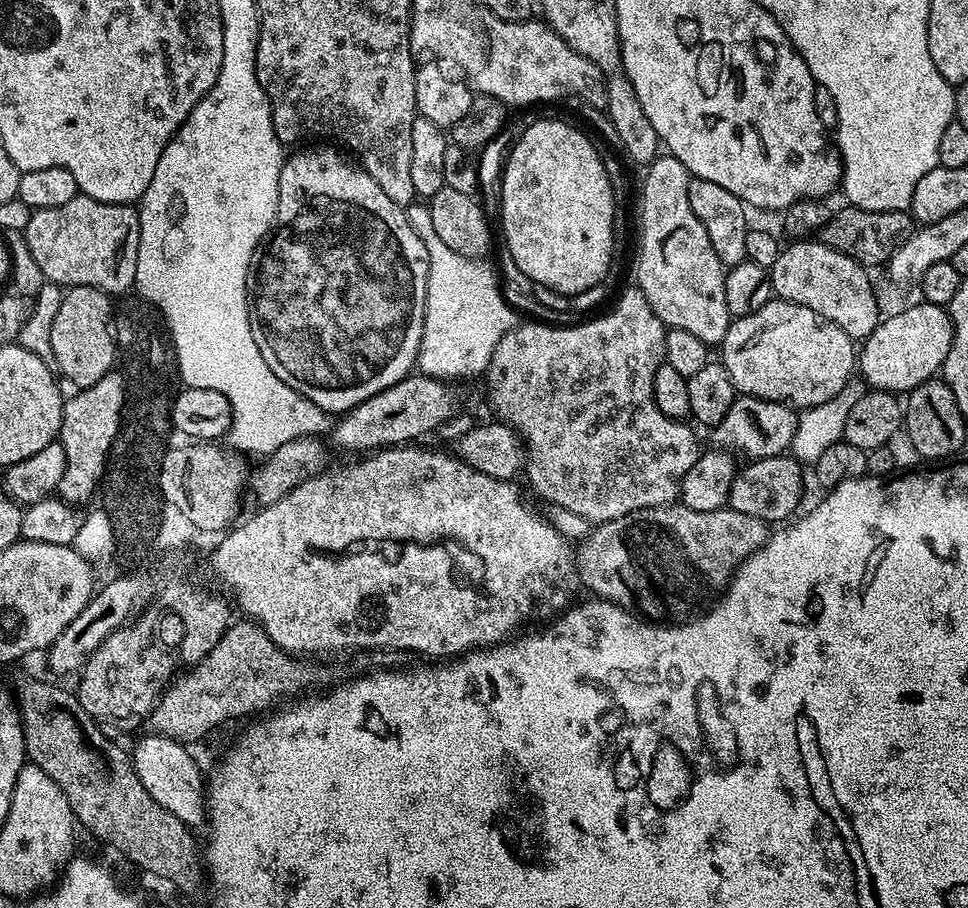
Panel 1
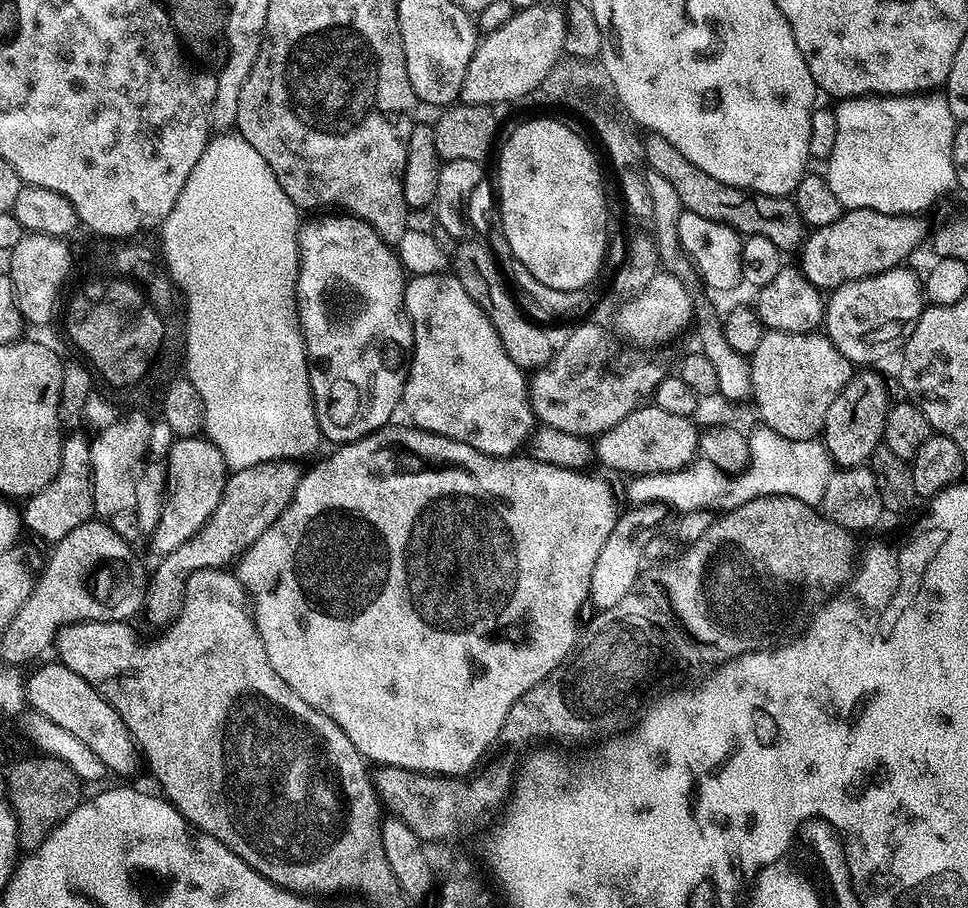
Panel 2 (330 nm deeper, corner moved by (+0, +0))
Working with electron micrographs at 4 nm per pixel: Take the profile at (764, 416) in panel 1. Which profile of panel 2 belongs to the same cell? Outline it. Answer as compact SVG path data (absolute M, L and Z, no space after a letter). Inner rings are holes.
M389 423L376 432L363 436L361 440L353 440L347 444L339 445L335 449L337 452L329 454L328 460L318 461L309 472L307 469L301 475L298 490L294 490L294 498L288 503L286 511L244 551L243 556L239 557L234 568L234 575L244 587L247 599L254 605L256 629L266 646L266 658L270 658L270 666L274 666L274 674L278 674L278 678L282 678L282 682L286 682L286 686L290 686L290 690L294 690L294 694L298 694L298 698L302 698L302 702L314 706L314 710L326 714L333 720L346 734L346 738L350 738L350 742L354 742L354 746L360 751L365 761L376 766L389 764L411 772L426 772L433 776L464 778L484 759L488 747L498 738L498 734L502 730L502 722L506 722L506 714L510 714L510 706L514 706L514 702L518 702L518 698L522 698L522 694L526 694L526 690L530 690L535 684L545 680L572 653L572 648L578 639L576 619L579 618L584 603L587 605L590 600L588 591L590 590L590 576L594 574L594 562L598 562L598 554L602 554L602 545L606 543L606 538L610 538L610 530L614 530L616 525L618 515L616 496L606 481L599 480L596 476L587 476L588 472L584 470L548 465L546 462L533 460L527 454L515 456L482 454L482 450L474 450L474 446L466 446L466 442L458 442L454 438L446 438L442 434L427 432L421 428L409 426L407 423L404 423L405 425L396 423ZM500 604L504 604L504 608L512 608L512 616L508 616L508 620L516 620L516 624L512 624L512 628L508 628L508 652L504 652L504 640L500 640L500 628L504 628L504 624L500 624L500 620L492 620L492 616L488 616L488 612L500 612ZM492 628L496 628L496 644L492 644Z

